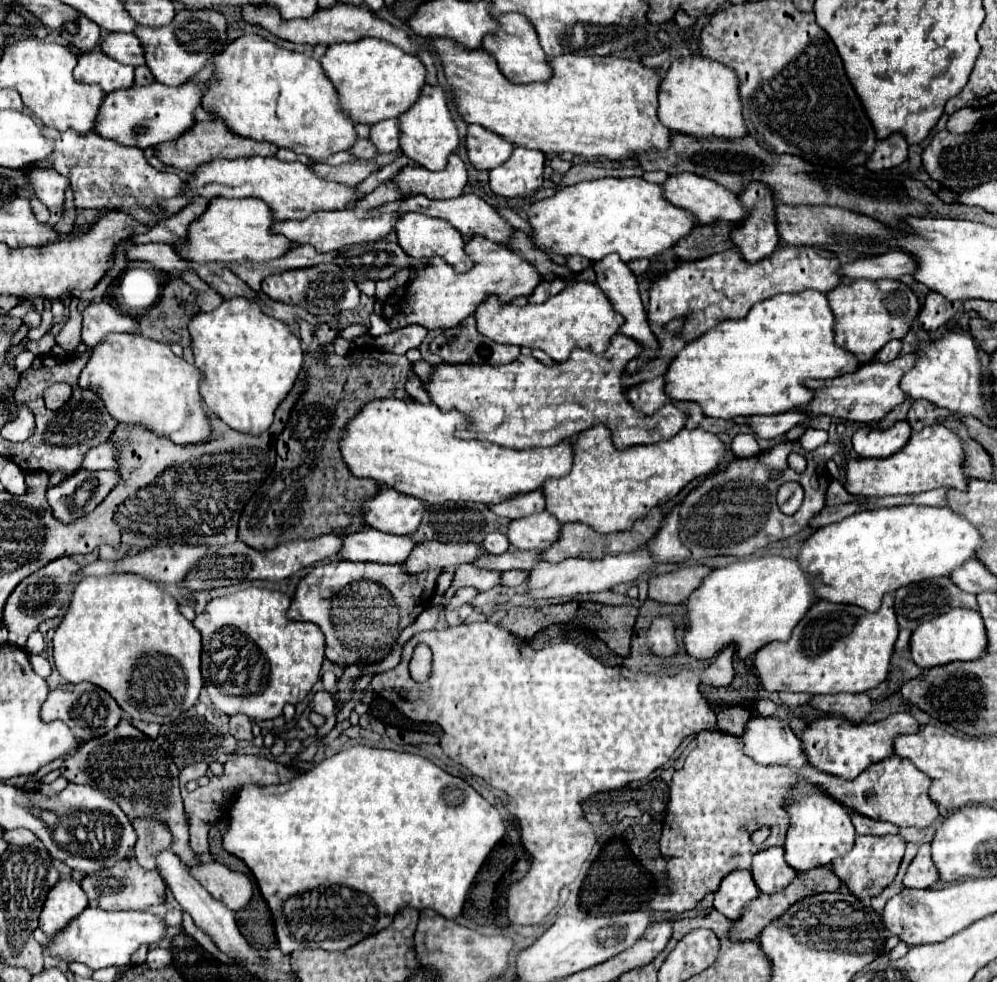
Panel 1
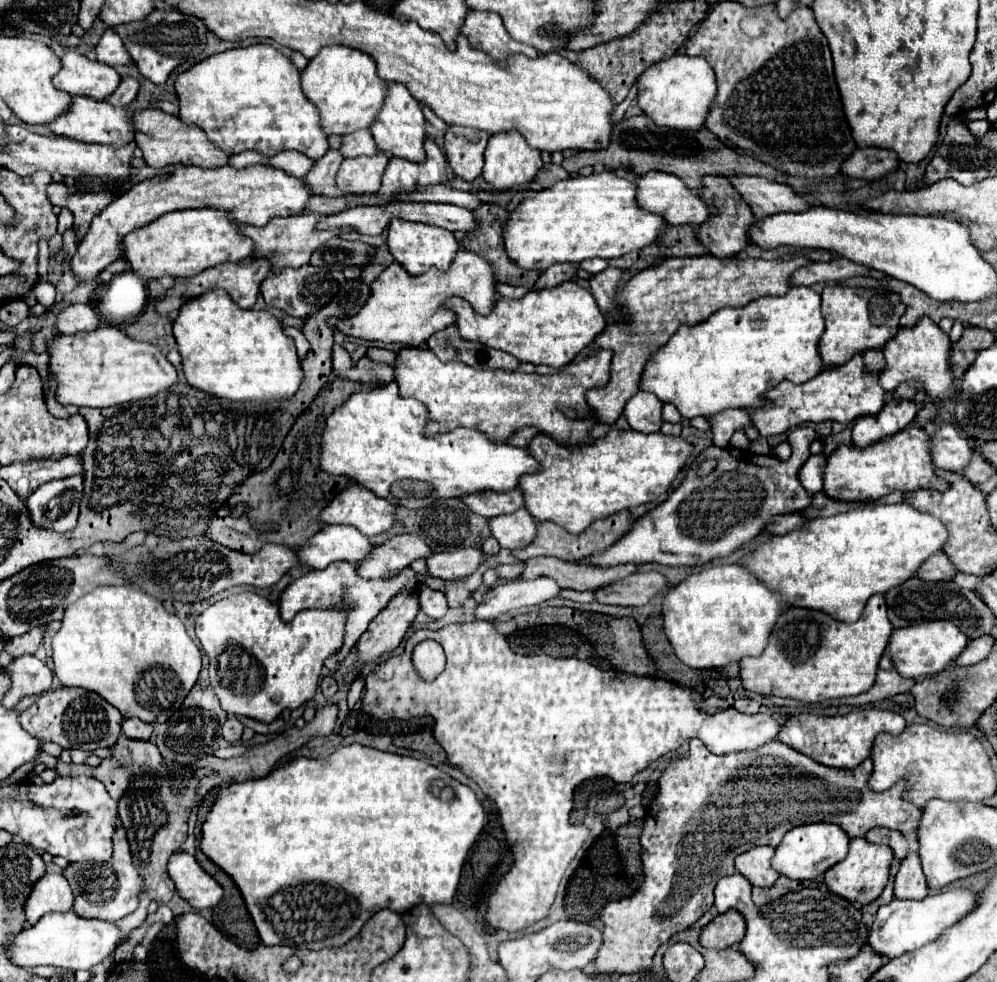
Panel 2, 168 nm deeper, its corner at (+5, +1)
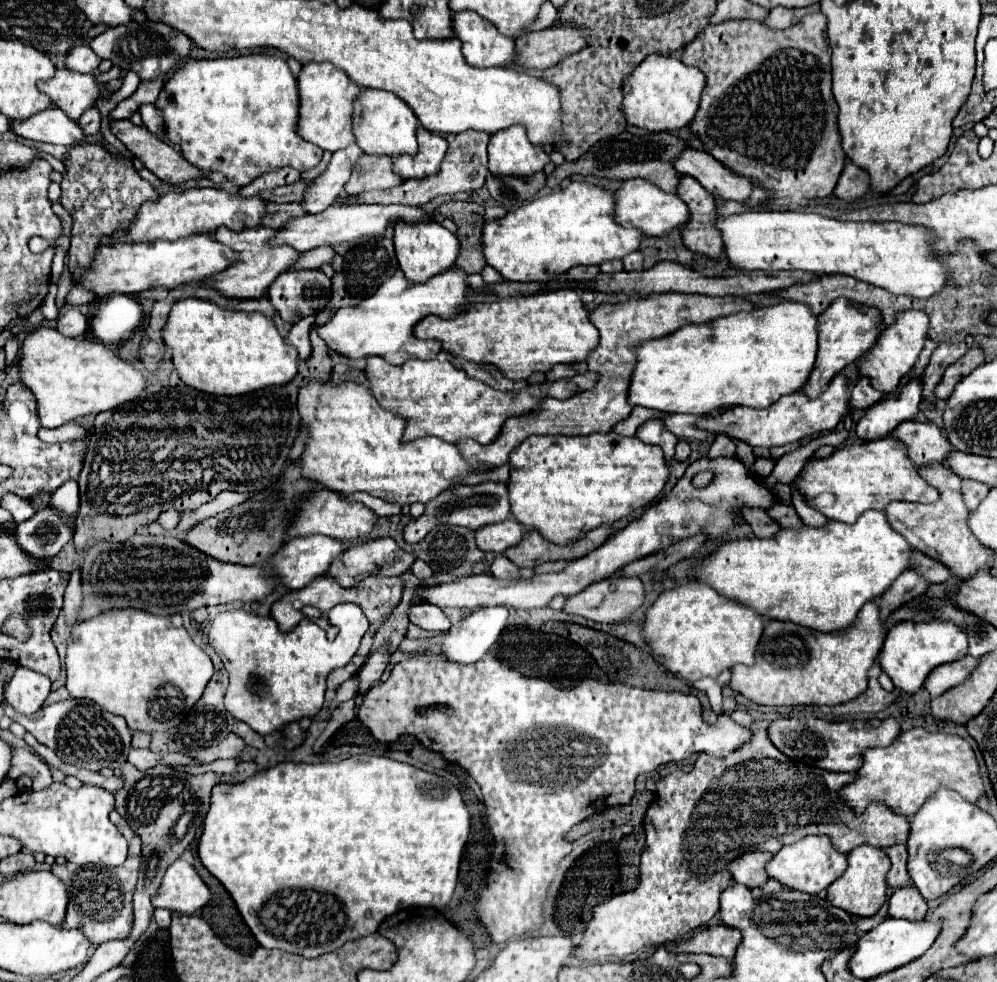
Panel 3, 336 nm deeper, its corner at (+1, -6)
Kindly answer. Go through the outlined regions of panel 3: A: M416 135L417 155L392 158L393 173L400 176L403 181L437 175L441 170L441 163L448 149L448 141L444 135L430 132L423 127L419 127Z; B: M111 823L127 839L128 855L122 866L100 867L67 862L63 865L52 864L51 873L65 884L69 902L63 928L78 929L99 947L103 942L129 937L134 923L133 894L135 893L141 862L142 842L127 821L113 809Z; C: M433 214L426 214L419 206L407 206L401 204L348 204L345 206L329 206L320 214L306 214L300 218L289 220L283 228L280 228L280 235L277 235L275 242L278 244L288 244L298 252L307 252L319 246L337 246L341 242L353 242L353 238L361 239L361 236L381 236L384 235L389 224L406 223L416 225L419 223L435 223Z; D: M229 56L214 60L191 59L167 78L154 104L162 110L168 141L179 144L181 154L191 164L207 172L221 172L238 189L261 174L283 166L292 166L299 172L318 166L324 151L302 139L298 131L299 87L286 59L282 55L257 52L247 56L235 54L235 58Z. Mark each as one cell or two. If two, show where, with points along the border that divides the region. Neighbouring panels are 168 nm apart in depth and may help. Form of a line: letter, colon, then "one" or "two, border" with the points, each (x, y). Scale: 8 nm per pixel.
A: one
B: one
C: one
D: one

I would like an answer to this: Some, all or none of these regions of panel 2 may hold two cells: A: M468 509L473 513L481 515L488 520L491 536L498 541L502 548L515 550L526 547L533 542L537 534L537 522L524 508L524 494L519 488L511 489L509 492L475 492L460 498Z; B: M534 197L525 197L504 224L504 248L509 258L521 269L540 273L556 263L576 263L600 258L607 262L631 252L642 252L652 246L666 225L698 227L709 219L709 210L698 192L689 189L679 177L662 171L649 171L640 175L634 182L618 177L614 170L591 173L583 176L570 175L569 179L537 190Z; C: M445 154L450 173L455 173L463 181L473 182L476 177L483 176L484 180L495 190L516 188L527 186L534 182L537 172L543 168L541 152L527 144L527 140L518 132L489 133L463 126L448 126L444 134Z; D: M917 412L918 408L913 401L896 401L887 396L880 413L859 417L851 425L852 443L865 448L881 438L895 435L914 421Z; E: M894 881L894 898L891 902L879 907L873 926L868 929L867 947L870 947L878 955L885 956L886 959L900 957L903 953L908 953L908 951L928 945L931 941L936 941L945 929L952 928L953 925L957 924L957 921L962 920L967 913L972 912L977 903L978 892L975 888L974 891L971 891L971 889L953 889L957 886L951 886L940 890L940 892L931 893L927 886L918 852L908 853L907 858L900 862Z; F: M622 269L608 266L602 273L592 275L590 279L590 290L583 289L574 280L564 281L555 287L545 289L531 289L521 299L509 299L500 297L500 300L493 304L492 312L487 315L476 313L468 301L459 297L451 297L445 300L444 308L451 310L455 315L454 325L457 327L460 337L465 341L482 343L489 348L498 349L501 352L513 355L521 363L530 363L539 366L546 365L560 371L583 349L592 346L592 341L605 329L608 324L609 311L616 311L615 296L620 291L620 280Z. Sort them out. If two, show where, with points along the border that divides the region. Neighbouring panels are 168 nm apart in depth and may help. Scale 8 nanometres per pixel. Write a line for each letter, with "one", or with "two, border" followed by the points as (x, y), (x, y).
A: two, border (523, 508), (505, 514), (487, 519)
B: two, border (634, 182), (636, 202), (645, 211), (658, 214), (667, 224)
C: two, border (490, 135), (483, 151), (482, 174)
D: one
E: two, border (931, 893), (919, 899), (894, 898)
F: two, border (590, 290), (599, 310), (607, 315)

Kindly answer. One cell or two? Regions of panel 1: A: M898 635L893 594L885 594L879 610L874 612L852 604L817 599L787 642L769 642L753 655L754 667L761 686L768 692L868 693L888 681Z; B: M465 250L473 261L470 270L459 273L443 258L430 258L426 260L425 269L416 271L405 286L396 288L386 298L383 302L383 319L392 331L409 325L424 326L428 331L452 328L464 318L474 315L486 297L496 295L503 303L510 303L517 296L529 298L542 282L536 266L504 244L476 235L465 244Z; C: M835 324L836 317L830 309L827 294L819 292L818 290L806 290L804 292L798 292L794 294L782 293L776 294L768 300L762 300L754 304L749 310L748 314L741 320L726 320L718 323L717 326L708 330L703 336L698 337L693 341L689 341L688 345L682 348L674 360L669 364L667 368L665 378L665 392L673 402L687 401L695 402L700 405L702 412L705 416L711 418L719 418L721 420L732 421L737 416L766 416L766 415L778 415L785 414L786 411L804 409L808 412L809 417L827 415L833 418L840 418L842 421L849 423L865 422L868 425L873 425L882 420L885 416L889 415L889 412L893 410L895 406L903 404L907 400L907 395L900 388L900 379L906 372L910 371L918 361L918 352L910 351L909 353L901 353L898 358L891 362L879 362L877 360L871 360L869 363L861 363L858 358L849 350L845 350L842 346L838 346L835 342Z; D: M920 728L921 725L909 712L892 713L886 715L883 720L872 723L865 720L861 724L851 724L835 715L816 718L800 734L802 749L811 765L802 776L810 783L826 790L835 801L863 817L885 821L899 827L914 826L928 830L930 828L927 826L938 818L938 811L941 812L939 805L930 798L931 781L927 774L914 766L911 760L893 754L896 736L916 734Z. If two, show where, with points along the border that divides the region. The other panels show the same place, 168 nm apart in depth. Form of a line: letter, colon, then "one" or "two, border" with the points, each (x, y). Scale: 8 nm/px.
A: one
B: one
C: two, border (862, 364), (852, 372), (829, 380), (809, 378), (805, 383), (815, 393), (803, 408)
D: two, border (893, 755), (872, 763), (851, 779), (822, 771), (815, 766), (811, 767)

